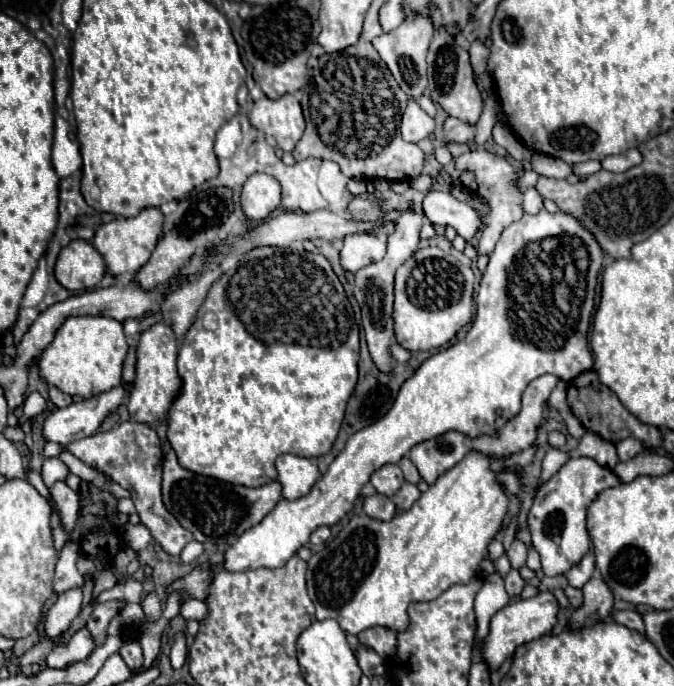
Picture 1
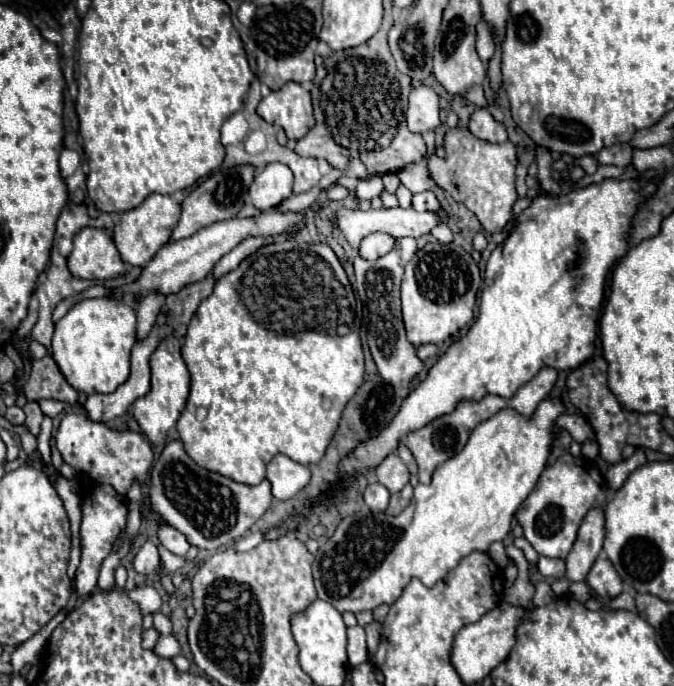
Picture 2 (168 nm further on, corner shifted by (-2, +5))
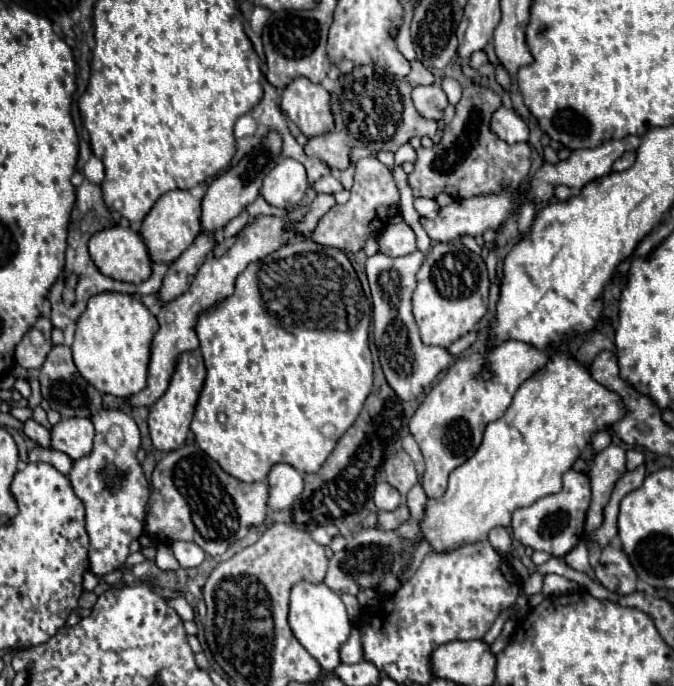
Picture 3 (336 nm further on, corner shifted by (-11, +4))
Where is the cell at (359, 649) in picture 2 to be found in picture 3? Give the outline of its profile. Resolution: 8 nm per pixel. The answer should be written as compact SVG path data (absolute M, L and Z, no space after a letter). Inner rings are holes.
M353 627L351 637L341 647L341 661L343 663L359 663L359 661L363 661L363 645L361 645L361 631L359 631L359 627Z

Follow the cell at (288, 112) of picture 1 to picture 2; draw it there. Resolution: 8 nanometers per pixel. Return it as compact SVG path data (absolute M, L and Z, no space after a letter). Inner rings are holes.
M286 82L280 90L262 98L258 114L266 122L282 126L292 140L300 140L316 124L310 92L296 82Z

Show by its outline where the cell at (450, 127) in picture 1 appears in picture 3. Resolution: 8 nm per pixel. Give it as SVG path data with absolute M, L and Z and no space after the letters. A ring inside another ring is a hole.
M499 107L493 117L491 117L491 131L507 141L507 143L519 143L519 141L527 141L529 137L529 129L525 125L525 121L511 109Z

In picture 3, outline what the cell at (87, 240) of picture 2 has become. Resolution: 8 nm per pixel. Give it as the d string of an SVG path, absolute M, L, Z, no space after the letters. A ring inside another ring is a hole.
M109 227L95 233L89 239L89 253L91 259L95 261L95 267L111 279L127 283L143 283L151 275L151 259L147 255L147 247L135 229Z

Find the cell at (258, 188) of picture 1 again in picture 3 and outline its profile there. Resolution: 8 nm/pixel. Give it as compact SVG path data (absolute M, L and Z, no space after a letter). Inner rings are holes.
M281 159L279 165L263 179L261 197L275 207L289 209L295 203L301 203L307 191L307 175L299 161L295 159Z

